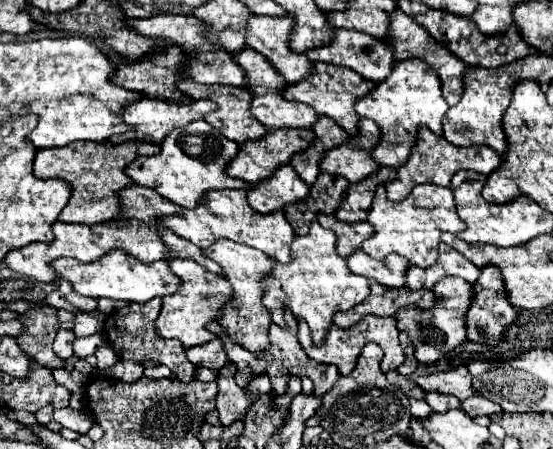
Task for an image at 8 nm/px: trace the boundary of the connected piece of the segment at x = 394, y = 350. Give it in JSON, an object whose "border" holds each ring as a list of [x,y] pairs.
{"border":[[[366,315],[362,321],[358,321],[356,325],[348,327],[348,329],[340,329],[336,325],[332,325],[324,337],[322,343],[314,343],[310,339],[310,333],[308,333],[308,325],[306,321],[300,321],[298,319],[298,339],[300,339],[300,345],[302,349],[306,351],[306,355],[310,359],[316,359],[316,361],[322,361],[322,363],[334,363],[338,367],[338,371],[342,375],[348,375],[354,371],[356,367],[356,359],[358,359],[358,353],[362,351],[362,347],[368,343],[368,341],[374,341],[382,347],[384,351],[384,357],[382,357],[382,371],[392,371],[392,369],[398,369],[402,363],[404,363],[404,351],[398,343],[398,331],[396,331],[396,319],[392,317],[372,317],[372,315]]]}

